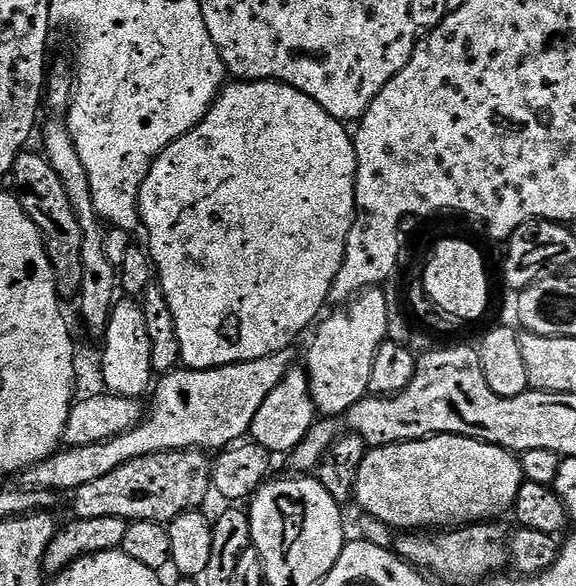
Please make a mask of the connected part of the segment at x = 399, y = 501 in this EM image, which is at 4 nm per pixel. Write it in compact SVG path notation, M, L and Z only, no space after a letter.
M437 434L431 438L421 438L418 442L396 442L392 446L378 446L369 449L365 454L362 464L358 468L358 480L356 481L355 505L361 506L364 514L374 516L379 522L391 526L396 532L420 532L425 528L455 528L465 524L475 524L485 520L496 520L503 510L511 511L516 504L518 488L526 481L519 457L511 450L503 450L501 446L495 446L489 442L479 442L476 438L459 438L456 434Z

